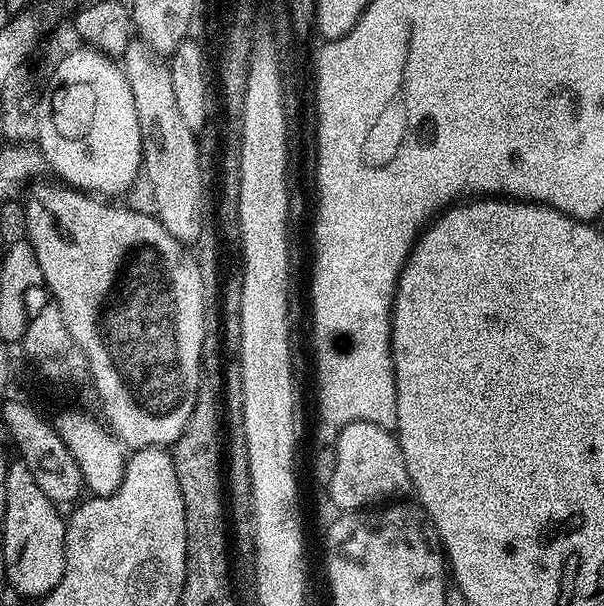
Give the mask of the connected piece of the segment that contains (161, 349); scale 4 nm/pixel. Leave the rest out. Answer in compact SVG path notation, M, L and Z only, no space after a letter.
M43 180L35 181L32 185L29 185L24 192L22 202L22 218L26 221L26 234L24 234L25 241L30 243L30 247L36 252L36 260L40 264L40 272L42 273L42 280L45 289L50 289L50 294L54 297L54 302L58 305L58 310L62 313L60 318L61 325L65 326L66 331L70 333L70 339L75 342L82 350L82 355L86 358L86 369L88 371L89 381L94 381L94 390L98 393L98 402L102 405L101 417L104 419L105 425L109 427L115 438L122 443L123 447L133 448L134 450L144 450L147 446L156 446L159 448L173 447L175 440L178 439L184 432L184 428L188 424L188 420L192 416L192 408L194 407L194 401L198 398L198 392L200 389L200 383L198 380L204 376L202 365L202 345L204 344L204 301L203 301L203 285L201 284L200 268L198 267L195 259L192 257L191 251L186 250L187 247L174 239L172 232L168 232L168 228L164 228L164 224L160 224L160 220L153 213L147 212L145 214L142 210L129 210L126 206L113 206L113 201L103 200L98 196L91 196L86 192L79 192L65 184L57 184L53 186L50 182L42 182Z

